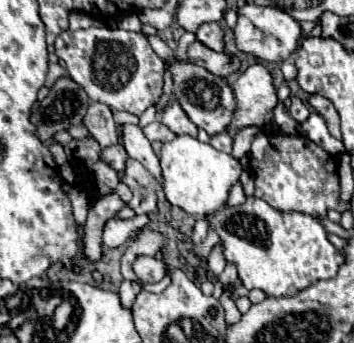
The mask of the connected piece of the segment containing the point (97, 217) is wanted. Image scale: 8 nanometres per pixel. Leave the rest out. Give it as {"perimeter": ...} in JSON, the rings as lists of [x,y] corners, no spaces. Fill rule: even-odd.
{"perimeter":[[[117,194],[93,198],[91,208],[89,208],[89,216],[87,216],[87,222],[85,222],[85,236],[83,236],[83,244],[85,244],[83,250],[85,250],[85,256],[89,260],[101,258],[101,230],[103,230],[103,224],[109,218],[113,218],[115,212],[123,206],[125,206],[125,202]]]}

